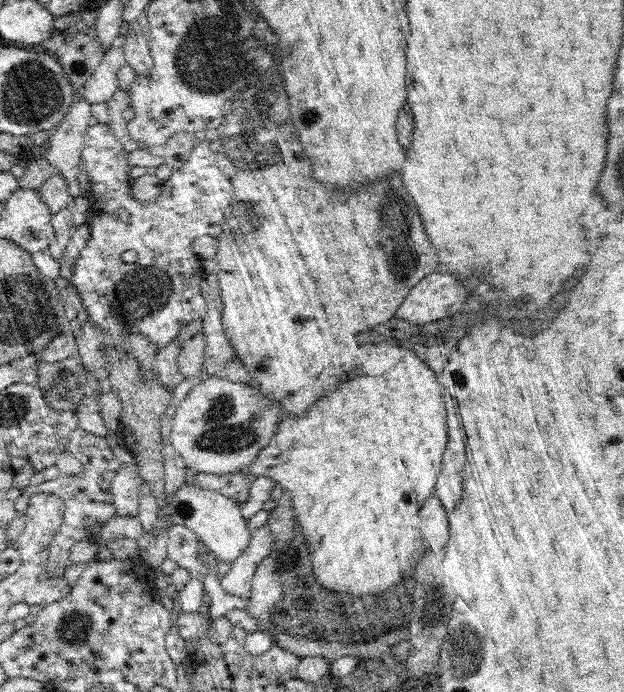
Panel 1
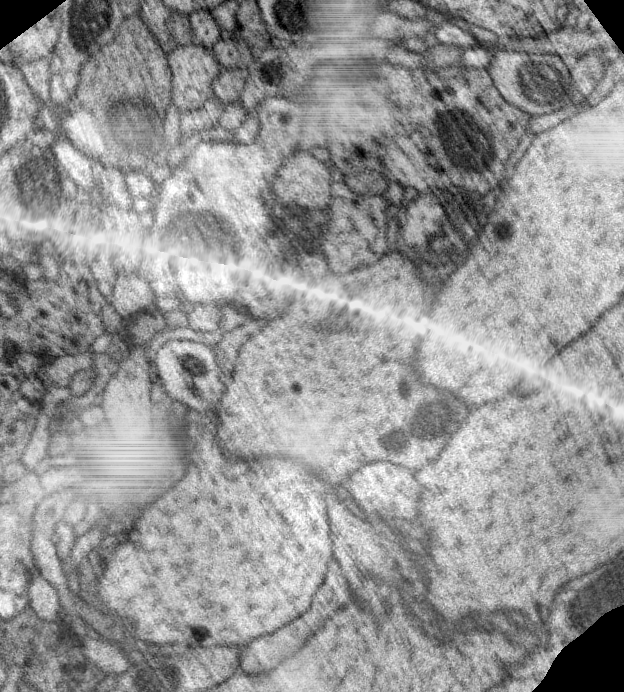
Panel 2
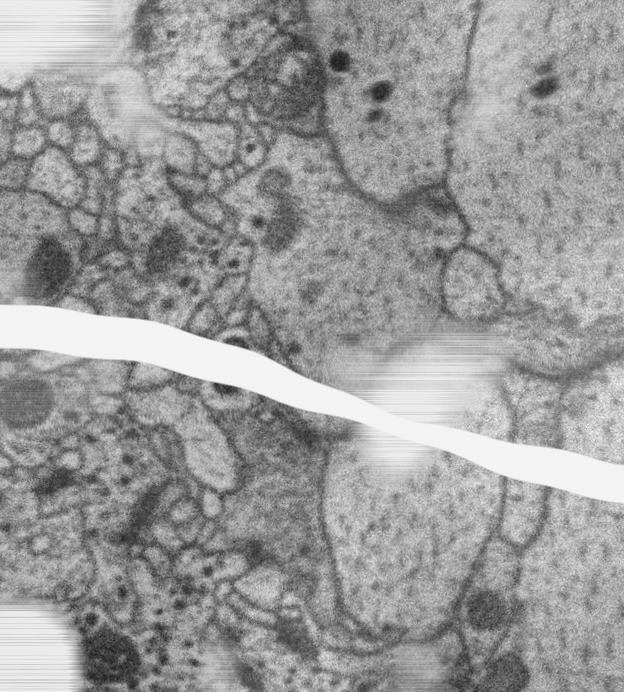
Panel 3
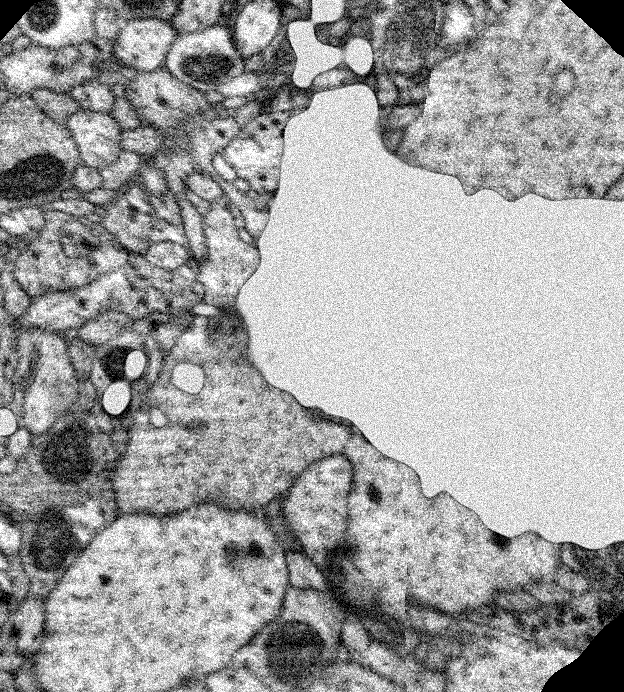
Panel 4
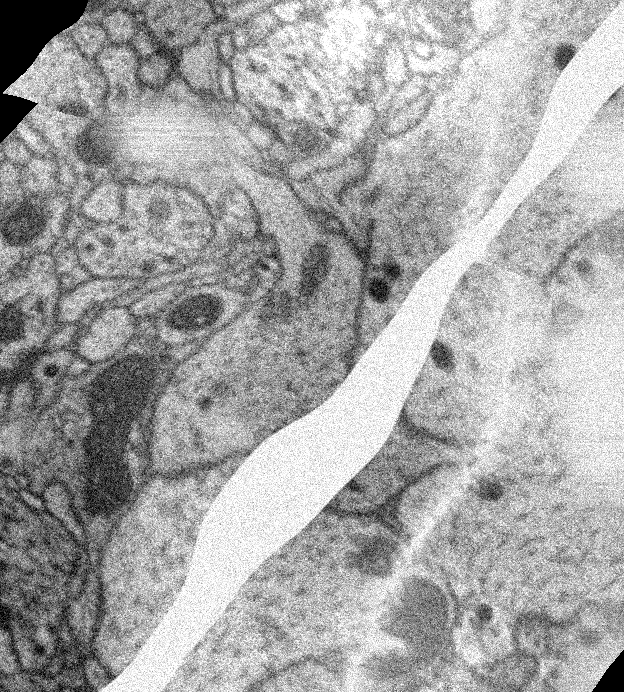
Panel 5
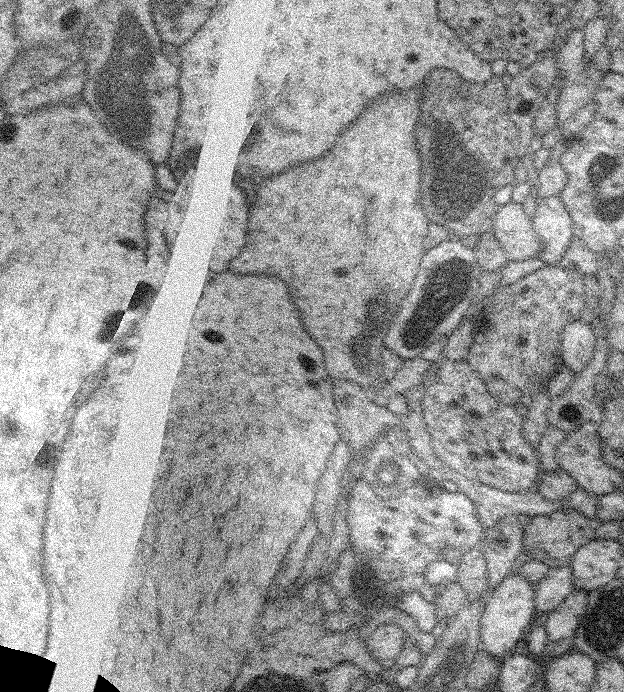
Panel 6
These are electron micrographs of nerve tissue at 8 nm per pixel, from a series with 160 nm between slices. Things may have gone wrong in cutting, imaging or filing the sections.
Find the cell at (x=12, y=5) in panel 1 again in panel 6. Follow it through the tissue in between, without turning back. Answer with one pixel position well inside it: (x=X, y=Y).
(x=507, y=612)

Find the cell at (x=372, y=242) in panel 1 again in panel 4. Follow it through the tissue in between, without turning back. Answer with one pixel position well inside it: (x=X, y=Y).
(x=225, y=421)

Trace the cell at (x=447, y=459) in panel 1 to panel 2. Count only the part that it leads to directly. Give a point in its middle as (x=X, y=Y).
(x=263, y=655)

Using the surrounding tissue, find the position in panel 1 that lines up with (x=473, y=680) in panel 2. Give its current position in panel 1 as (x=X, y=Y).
(x=605, y=346)

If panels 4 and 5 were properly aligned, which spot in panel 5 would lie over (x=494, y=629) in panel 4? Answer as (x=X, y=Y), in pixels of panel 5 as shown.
(x=599, y=615)

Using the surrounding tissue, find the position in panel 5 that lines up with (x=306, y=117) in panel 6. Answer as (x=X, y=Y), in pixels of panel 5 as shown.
(x=300, y=558)

